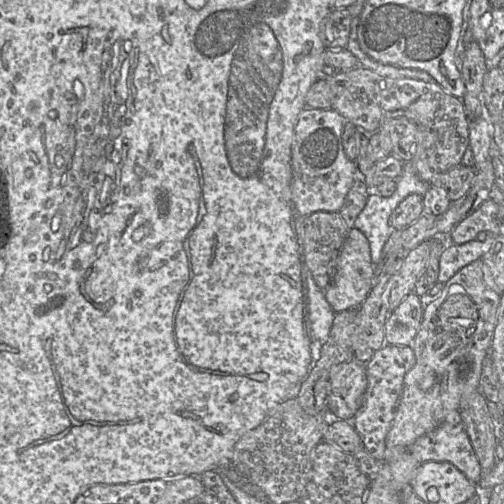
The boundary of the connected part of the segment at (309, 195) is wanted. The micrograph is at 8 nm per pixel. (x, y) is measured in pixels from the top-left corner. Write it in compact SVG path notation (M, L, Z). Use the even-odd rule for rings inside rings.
M306 107L300 114L294 131L292 154L291 199L296 212L303 217L312 213L339 212L351 189L358 172L355 161L349 159L344 151L342 134L345 119L334 109L315 109Z

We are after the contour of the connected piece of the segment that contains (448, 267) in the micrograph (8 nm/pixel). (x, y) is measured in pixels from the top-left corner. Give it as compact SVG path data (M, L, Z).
M489 233L484 241L472 240L464 244L448 243L439 259L437 282L445 284L460 269L481 259L497 242L497 233Z

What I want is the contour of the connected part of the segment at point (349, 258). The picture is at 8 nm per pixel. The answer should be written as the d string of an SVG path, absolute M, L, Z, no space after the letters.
M349 229L347 238L337 259L336 270L324 296L335 313L357 310L371 291L377 274L377 267L371 261L370 245L358 229Z

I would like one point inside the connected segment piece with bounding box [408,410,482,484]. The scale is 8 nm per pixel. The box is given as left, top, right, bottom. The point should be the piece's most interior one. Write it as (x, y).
(449, 442)

